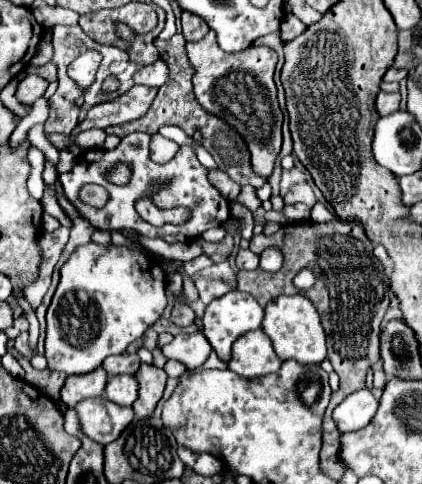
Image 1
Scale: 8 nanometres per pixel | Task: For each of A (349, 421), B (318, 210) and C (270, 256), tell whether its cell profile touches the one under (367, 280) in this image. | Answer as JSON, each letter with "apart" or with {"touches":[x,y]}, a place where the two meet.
{"A":{"touches":[352,393]},"B":{"touches":[322,222]},"C":{"touches":[282,259]}}

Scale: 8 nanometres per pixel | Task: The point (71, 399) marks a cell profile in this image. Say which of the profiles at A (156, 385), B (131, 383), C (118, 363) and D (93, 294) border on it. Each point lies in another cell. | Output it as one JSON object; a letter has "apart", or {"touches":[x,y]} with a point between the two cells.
{"A":"apart","B":{"touches":[105,386]},"C":{"touches":[105,370]},"D":{"touches":[84,373]}}

